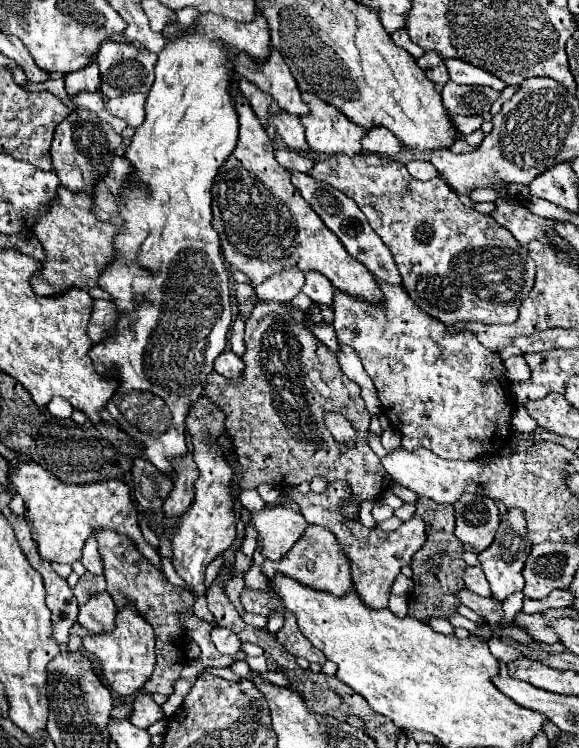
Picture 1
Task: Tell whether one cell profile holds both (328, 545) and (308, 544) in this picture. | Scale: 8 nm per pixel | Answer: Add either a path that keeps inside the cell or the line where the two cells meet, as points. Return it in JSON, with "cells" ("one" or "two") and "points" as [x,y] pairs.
{"cells":"one","points":[[319,537]]}

